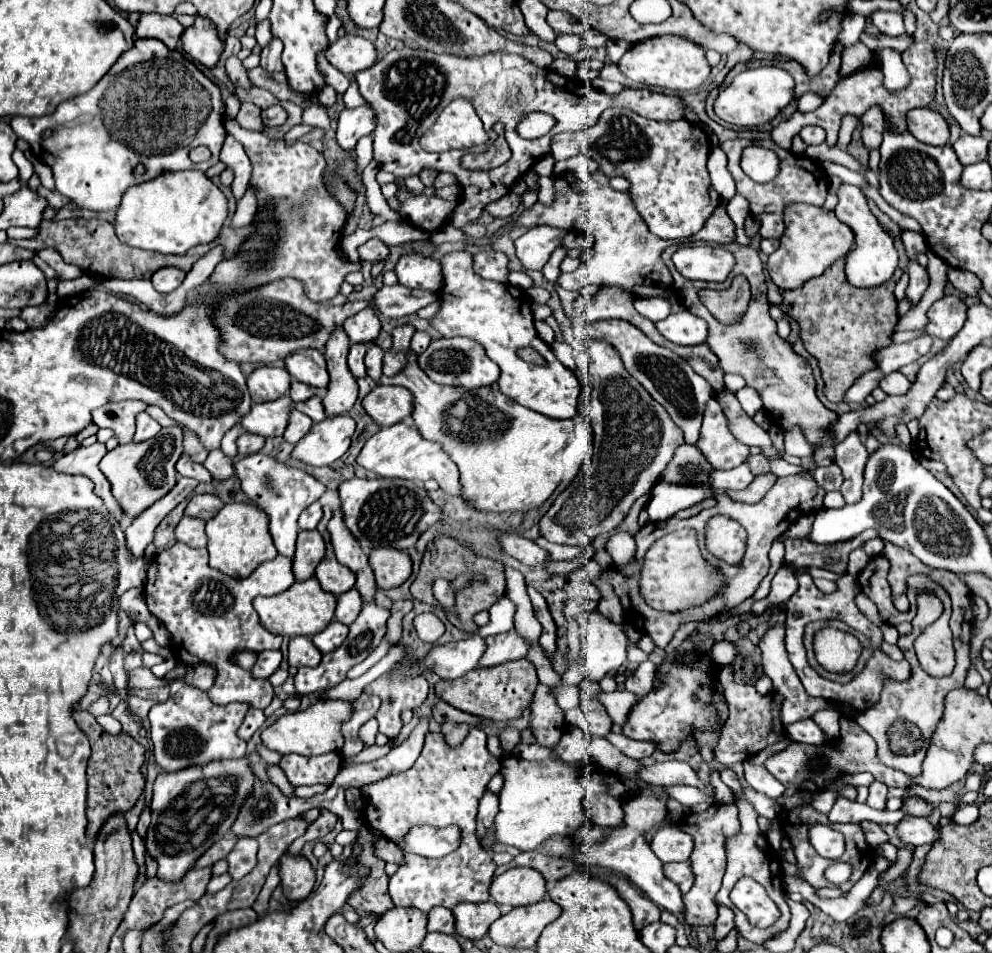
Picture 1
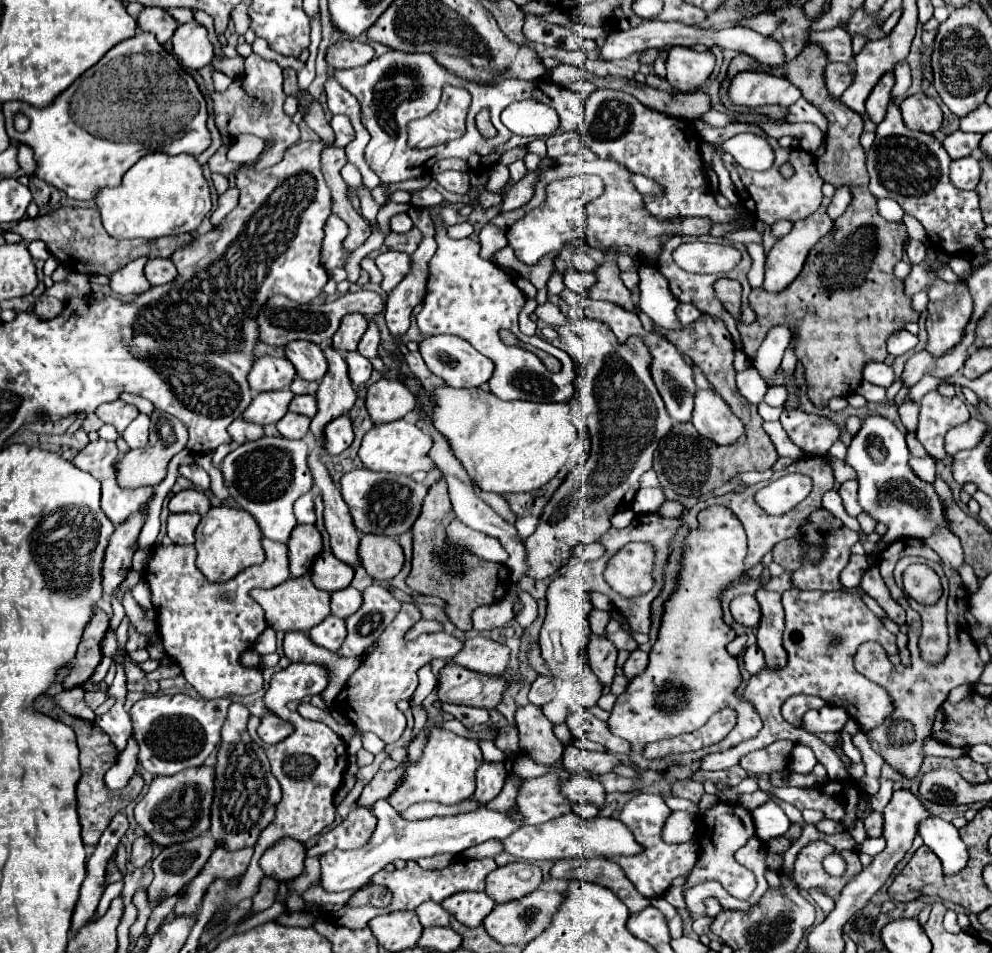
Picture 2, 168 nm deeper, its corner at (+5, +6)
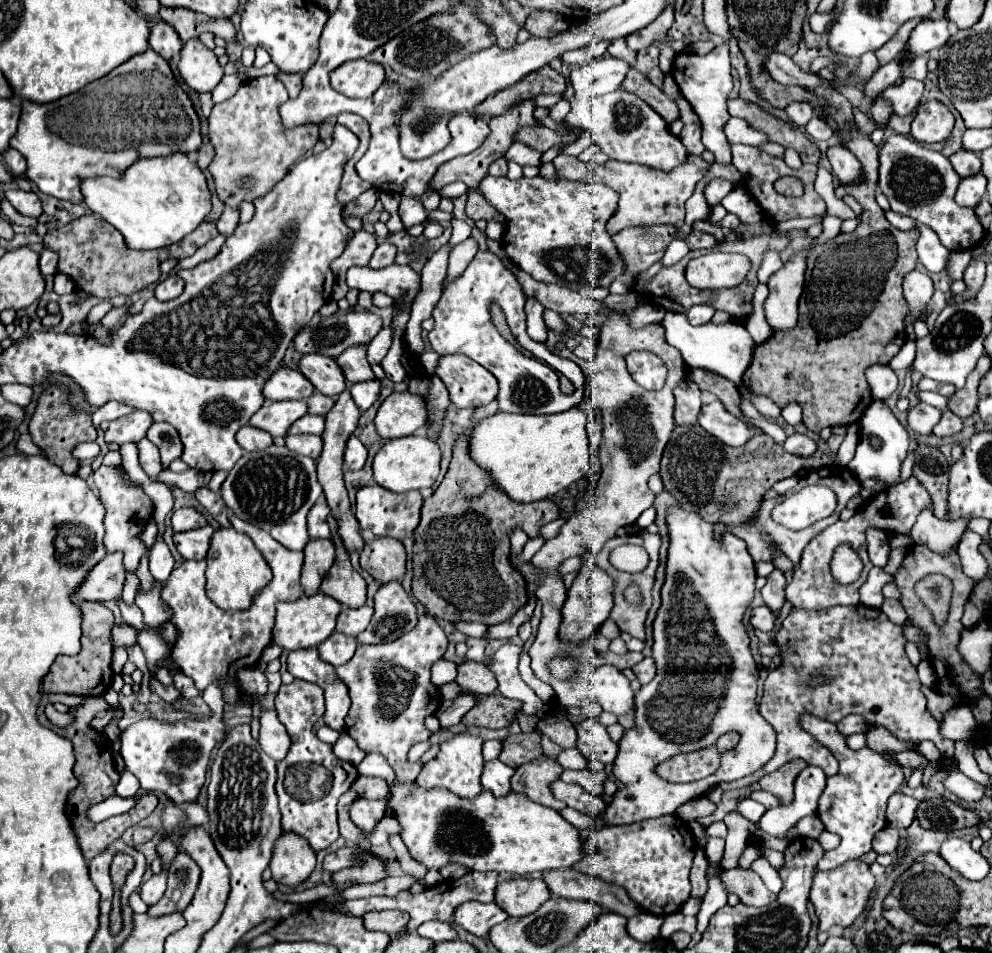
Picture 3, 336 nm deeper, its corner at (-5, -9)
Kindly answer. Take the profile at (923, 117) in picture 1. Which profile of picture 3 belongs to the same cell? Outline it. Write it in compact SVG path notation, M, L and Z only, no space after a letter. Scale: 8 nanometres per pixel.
M929 100L917 106L915 120L911 124L911 134L919 142L943 142L951 134L953 124L955 118L951 110L937 100Z

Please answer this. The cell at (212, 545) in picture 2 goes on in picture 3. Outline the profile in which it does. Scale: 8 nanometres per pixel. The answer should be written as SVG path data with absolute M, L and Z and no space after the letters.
M219 528L211 538L211 548L207 552L207 598L213 600L223 610L247 610L253 604L257 592L265 588L271 580L271 568L255 548L247 534L235 528Z

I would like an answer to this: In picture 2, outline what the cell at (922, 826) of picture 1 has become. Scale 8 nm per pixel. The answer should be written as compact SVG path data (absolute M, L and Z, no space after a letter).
M929 817L921 821L919 835L923 843L943 861L943 871L947 875L959 873L967 865L967 847L951 823L939 817Z

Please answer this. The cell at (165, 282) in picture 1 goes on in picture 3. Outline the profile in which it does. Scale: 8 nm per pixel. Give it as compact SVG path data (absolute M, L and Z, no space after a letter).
M169 274L167 278L163 278L157 288L155 288L155 298L161 302L173 300L183 292L183 280L177 274Z

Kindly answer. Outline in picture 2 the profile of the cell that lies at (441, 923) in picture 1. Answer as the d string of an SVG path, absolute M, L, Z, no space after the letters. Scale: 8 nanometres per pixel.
M431 901L423 903L415 909L415 913L419 915L421 925L425 925L425 921L427 921L425 927L437 927L437 925L447 927L449 925L449 913L439 903L431 903Z

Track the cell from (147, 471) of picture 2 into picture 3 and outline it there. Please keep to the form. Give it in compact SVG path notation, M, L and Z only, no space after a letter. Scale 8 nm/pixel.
M155 422L147 430L147 438L159 448L161 462L165 466L169 466L169 462L173 458L179 458L181 452L183 452L183 444L179 440L179 434L177 434L177 430L171 424L159 424L159 422Z

